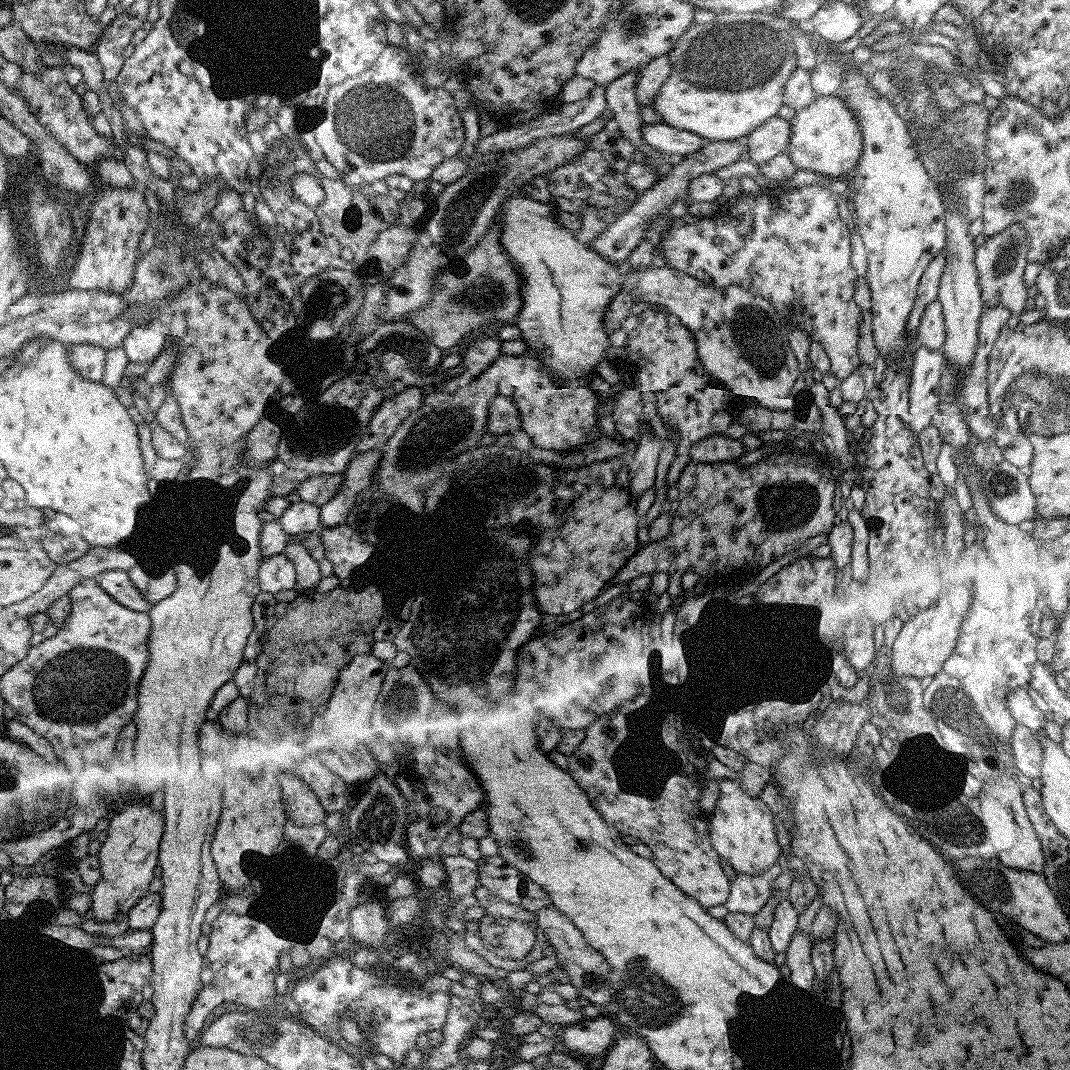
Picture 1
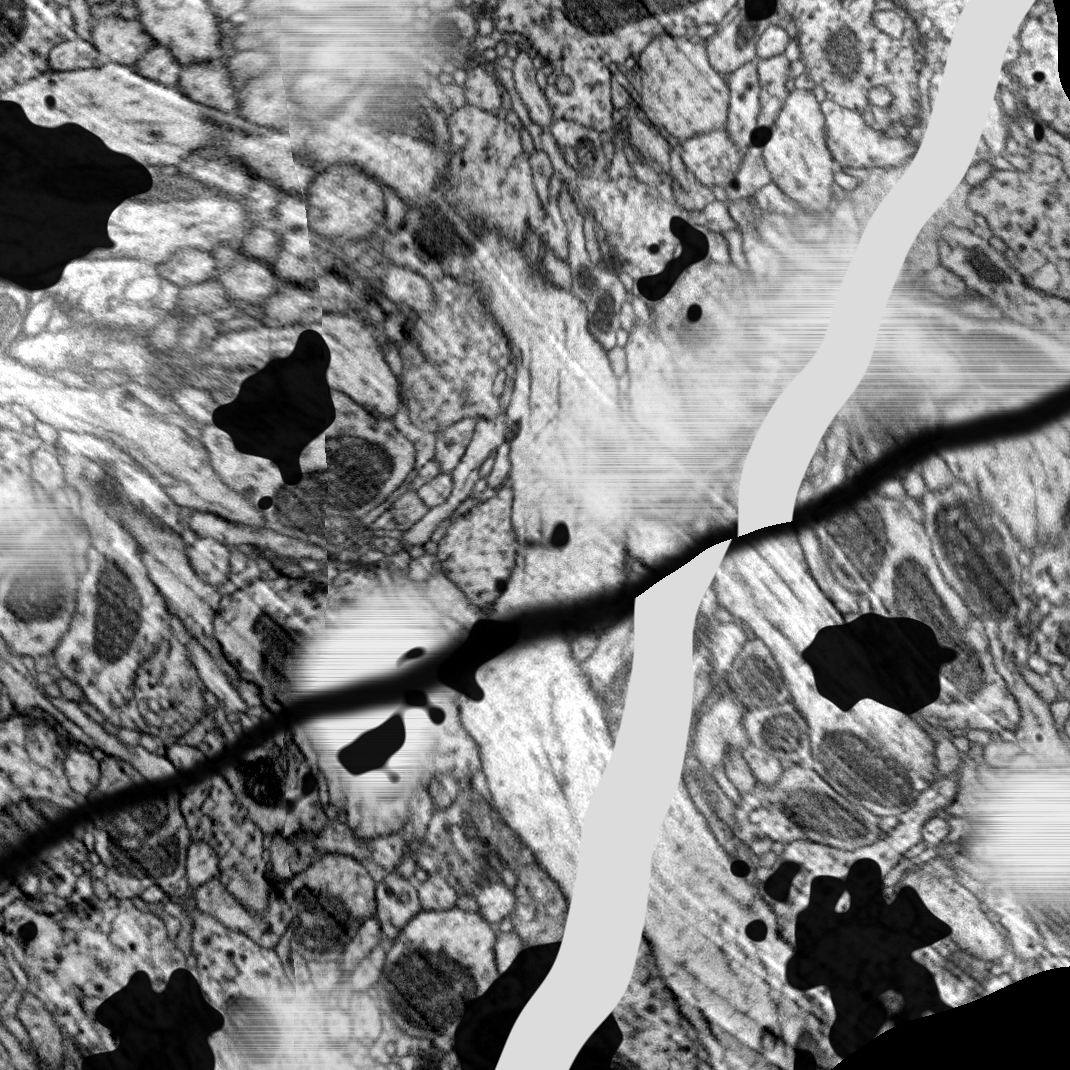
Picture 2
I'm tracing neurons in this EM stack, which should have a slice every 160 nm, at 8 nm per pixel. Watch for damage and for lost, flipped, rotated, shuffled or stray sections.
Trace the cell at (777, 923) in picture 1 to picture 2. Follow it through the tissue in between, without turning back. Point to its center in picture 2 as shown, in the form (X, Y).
(210, 165)

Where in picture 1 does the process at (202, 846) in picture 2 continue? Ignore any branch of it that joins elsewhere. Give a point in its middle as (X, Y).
(930, 331)

